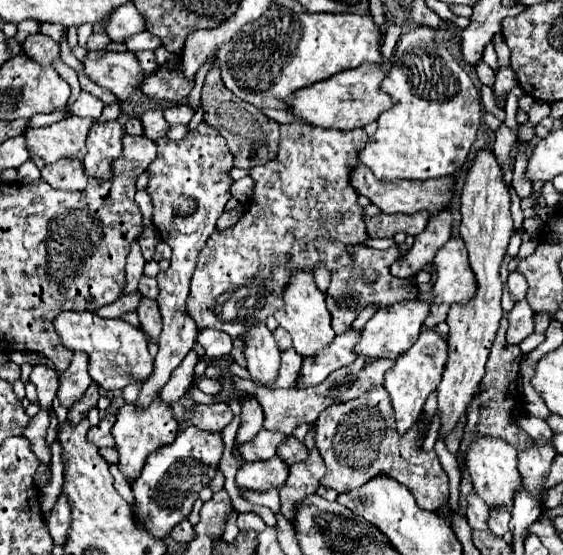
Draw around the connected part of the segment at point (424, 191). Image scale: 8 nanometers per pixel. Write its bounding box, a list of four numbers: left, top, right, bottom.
[351,165,455,215]

